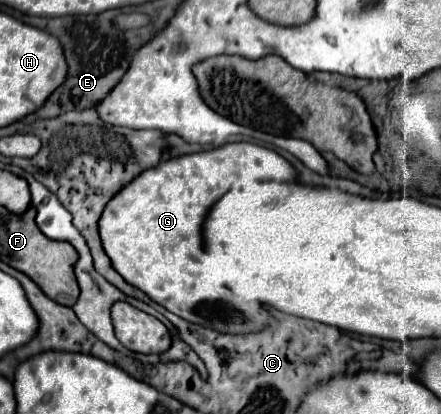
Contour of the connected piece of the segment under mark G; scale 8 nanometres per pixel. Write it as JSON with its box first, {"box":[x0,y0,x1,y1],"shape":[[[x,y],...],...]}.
{"box":[99,143,297,333],"shape":[[[225,143],[217,149],[203,151],[203,153],[189,153],[181,155],[169,161],[161,161],[155,169],[147,169],[147,173],[139,173],[131,185],[125,185],[119,189],[115,197],[107,203],[107,209],[103,209],[103,217],[99,217],[99,237],[103,251],[111,259],[111,265],[115,265],[115,271],[133,287],[147,293],[155,303],[163,305],[171,313],[199,325],[213,325],[219,333],[253,333],[267,325],[267,311],[261,307],[261,303],[251,303],[243,307],[235,307],[239,315],[229,313],[227,297],[219,299],[213,293],[207,291],[201,279],[197,279],[197,257],[203,253],[201,249],[201,223],[211,209],[213,203],[221,199],[221,195],[227,193],[227,185],[231,185],[235,179],[259,179],[259,181],[295,181],[297,171],[291,167],[289,161],[285,161],[275,151],[253,145],[253,143]]]}

